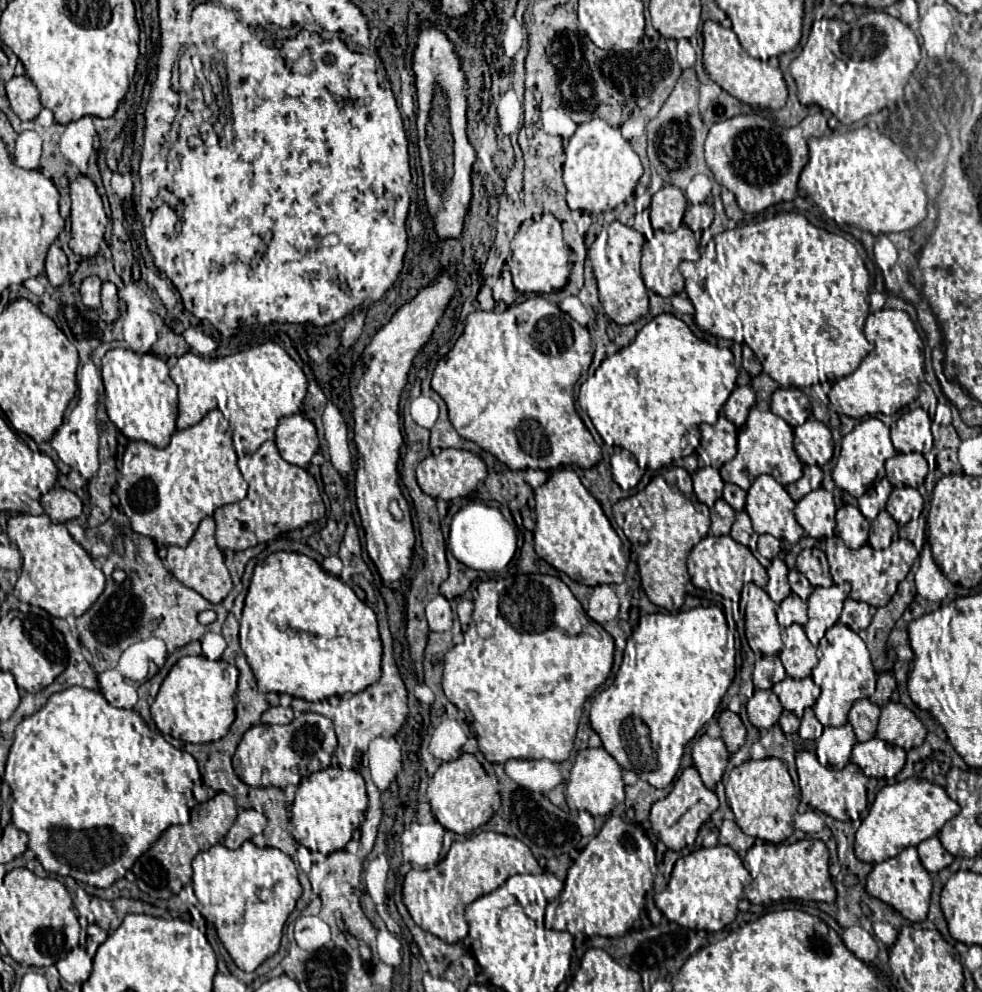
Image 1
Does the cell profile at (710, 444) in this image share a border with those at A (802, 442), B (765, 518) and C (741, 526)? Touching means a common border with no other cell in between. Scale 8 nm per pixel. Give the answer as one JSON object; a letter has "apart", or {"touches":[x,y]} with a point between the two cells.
{"A":"apart","B":"apart","C":"apart"}

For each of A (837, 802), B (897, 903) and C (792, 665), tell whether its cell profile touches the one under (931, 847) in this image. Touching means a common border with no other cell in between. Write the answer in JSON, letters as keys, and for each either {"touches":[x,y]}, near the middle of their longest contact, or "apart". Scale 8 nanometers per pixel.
{"A":"apart","B":{"touches":[921,862]},"C":"apart"}

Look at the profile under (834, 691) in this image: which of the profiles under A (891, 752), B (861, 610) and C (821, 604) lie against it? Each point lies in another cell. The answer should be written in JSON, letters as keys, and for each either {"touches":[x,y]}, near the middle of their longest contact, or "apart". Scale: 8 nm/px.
{"A":"apart","B":{"touches":[847,626]},"C":{"touches":[825,633]}}

